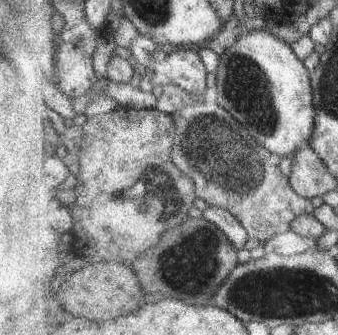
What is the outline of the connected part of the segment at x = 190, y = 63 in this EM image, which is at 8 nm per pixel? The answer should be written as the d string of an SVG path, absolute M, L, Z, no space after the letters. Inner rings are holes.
M168 48L165 61L150 59L140 68L142 82L139 89L154 91L154 87L166 87L172 83L178 84L190 93L204 94L206 89L206 67L198 55L197 48Z

